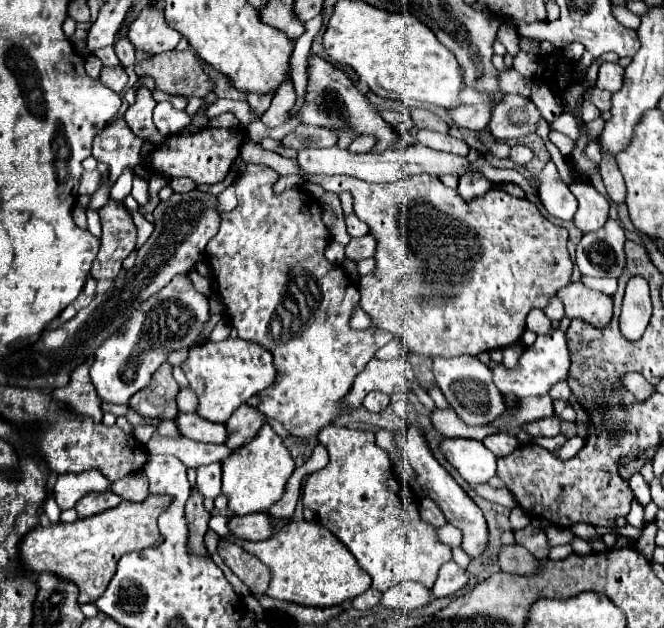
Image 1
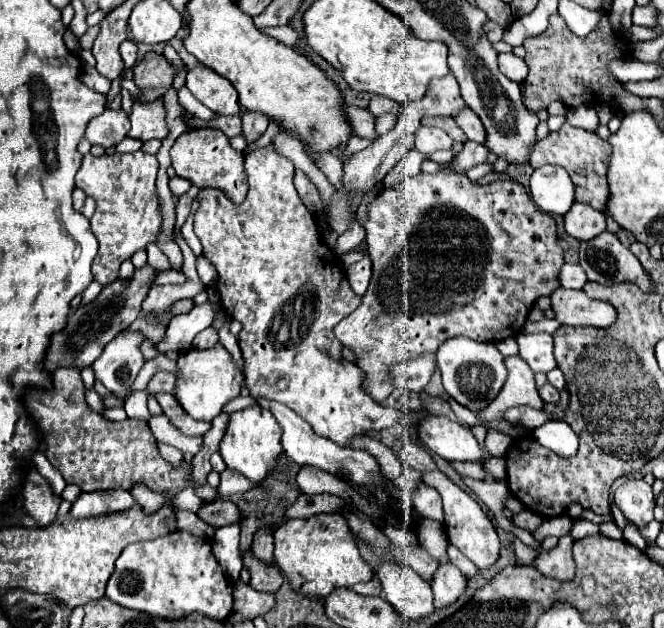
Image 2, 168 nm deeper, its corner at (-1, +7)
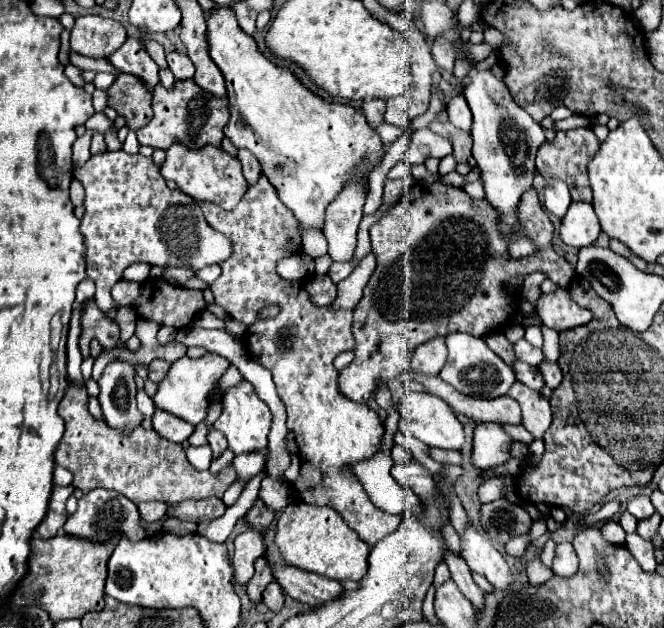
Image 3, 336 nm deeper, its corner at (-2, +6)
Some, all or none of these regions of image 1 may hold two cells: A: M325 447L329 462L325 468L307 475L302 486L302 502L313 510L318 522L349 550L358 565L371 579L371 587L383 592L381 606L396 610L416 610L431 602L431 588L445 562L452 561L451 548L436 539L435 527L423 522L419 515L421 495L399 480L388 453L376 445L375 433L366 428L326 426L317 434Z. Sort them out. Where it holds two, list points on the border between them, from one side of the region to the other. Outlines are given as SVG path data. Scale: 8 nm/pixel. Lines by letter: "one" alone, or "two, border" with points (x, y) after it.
A: two, border (429, 590), (418, 581), (408, 579), (392, 585), (383, 592)

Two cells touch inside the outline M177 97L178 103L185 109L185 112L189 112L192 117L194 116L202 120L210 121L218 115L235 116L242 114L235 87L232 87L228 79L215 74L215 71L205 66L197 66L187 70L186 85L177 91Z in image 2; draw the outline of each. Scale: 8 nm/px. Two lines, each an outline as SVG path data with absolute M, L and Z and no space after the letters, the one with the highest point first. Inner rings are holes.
M197 66L186 72L186 86L194 97L216 115L240 115L237 90L228 79L215 74L205 66Z
M186 85L177 91L177 97L178 103L185 109L185 112L189 112L192 117L194 116L206 121L216 118L216 113L208 107L205 107L203 103L200 103L200 101L194 97L193 93L187 89Z

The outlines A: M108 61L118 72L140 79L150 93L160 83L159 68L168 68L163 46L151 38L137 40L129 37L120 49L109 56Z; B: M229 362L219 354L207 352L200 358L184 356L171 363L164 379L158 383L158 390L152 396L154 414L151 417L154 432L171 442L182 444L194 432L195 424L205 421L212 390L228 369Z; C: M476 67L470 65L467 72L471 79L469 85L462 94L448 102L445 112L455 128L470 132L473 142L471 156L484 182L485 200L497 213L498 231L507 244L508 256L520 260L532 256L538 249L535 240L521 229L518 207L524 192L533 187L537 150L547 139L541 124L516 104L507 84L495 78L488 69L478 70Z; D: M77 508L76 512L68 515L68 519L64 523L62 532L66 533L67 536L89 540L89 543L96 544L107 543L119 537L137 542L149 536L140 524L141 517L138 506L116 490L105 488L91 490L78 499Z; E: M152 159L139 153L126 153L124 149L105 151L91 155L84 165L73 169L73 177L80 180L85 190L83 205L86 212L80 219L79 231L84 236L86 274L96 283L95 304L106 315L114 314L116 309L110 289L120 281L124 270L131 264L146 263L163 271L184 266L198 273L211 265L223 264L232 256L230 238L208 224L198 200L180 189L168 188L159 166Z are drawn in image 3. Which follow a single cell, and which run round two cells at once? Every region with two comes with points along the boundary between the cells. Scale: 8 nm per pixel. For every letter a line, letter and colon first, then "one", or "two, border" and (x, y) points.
A: two, border (141, 40), (145, 51), (159, 67)
B: two, border (155, 411), (170, 412), (194, 425)
C: two, border (463, 93), (463, 98), (472, 117), (469, 131)
D: one
E: one

